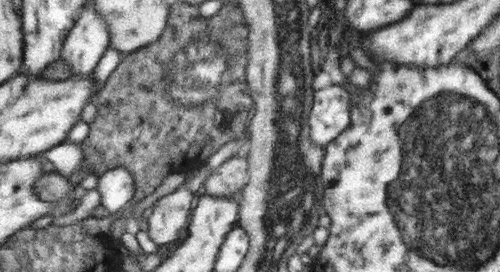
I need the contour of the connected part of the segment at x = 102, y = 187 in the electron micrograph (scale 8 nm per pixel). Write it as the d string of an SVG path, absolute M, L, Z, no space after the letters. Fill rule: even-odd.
M115 167L101 172L98 179L101 204L109 214L115 214L132 203L137 193L137 182L133 172L127 167Z

